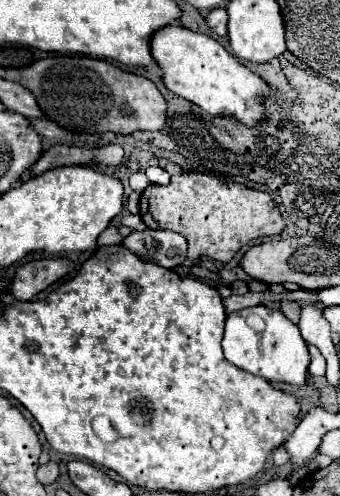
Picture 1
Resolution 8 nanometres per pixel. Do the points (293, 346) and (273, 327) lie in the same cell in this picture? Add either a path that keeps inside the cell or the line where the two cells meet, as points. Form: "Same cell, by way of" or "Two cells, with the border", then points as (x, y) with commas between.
Same cell, by way of (284, 336)

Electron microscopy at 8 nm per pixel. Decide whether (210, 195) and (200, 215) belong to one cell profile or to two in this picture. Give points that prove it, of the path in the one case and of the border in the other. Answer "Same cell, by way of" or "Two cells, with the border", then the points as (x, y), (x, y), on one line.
Same cell, by way of (198, 203)

